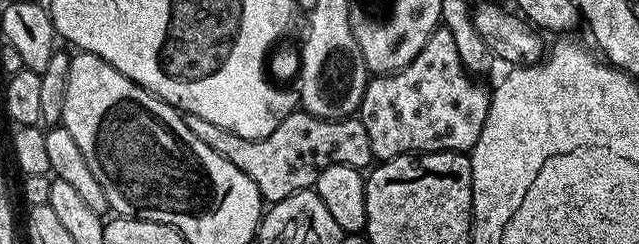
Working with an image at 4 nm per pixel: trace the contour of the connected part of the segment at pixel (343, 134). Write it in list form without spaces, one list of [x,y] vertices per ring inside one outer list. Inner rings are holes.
[[[296,108],[265,138],[243,138],[193,114],[184,114],[184,123],[190,132],[194,132],[194,136],[198,136],[198,140],[202,140],[202,144],[214,148],[214,152],[230,160],[234,168],[246,172],[246,176],[254,180],[261,199],[268,204],[281,202],[303,190],[312,190],[318,176],[334,164],[363,171],[374,162],[366,124],[362,124],[356,116],[319,118],[306,113],[303,108]]]

